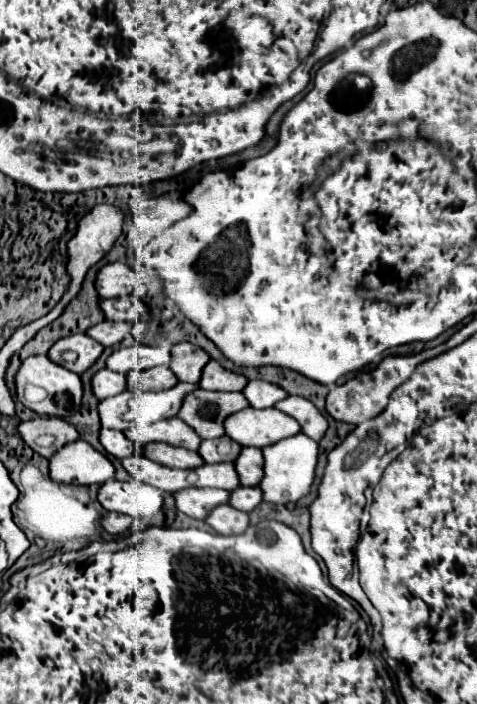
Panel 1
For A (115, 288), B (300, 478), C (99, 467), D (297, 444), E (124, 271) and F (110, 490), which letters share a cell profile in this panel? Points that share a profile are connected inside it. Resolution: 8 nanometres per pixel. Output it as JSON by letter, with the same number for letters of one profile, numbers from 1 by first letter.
{"A":1,"B":2,"C":3,"D":2,"E":1,"F":4}

